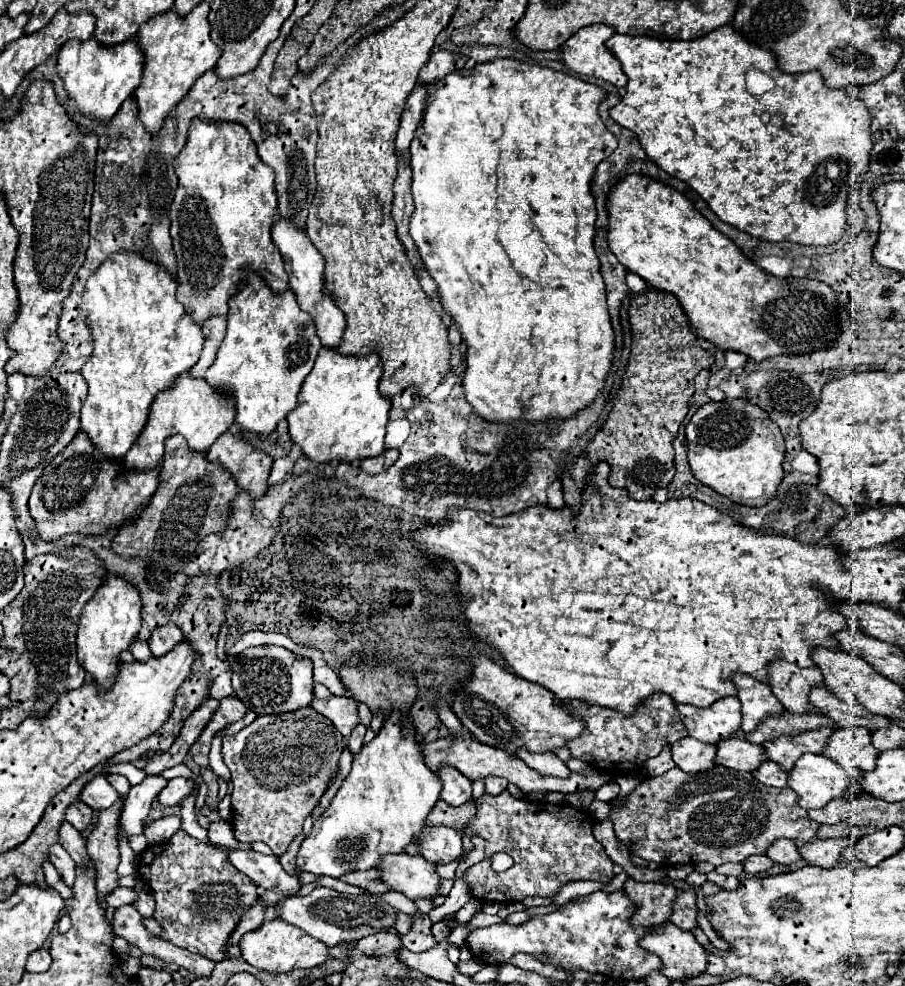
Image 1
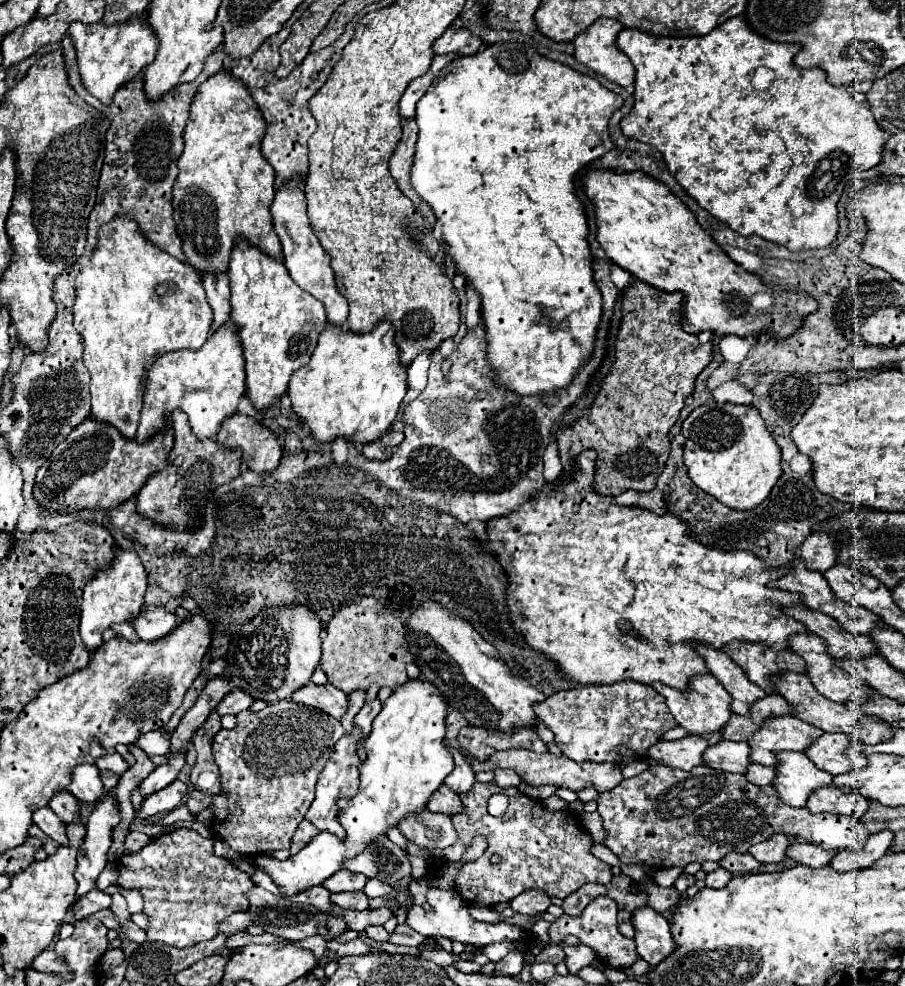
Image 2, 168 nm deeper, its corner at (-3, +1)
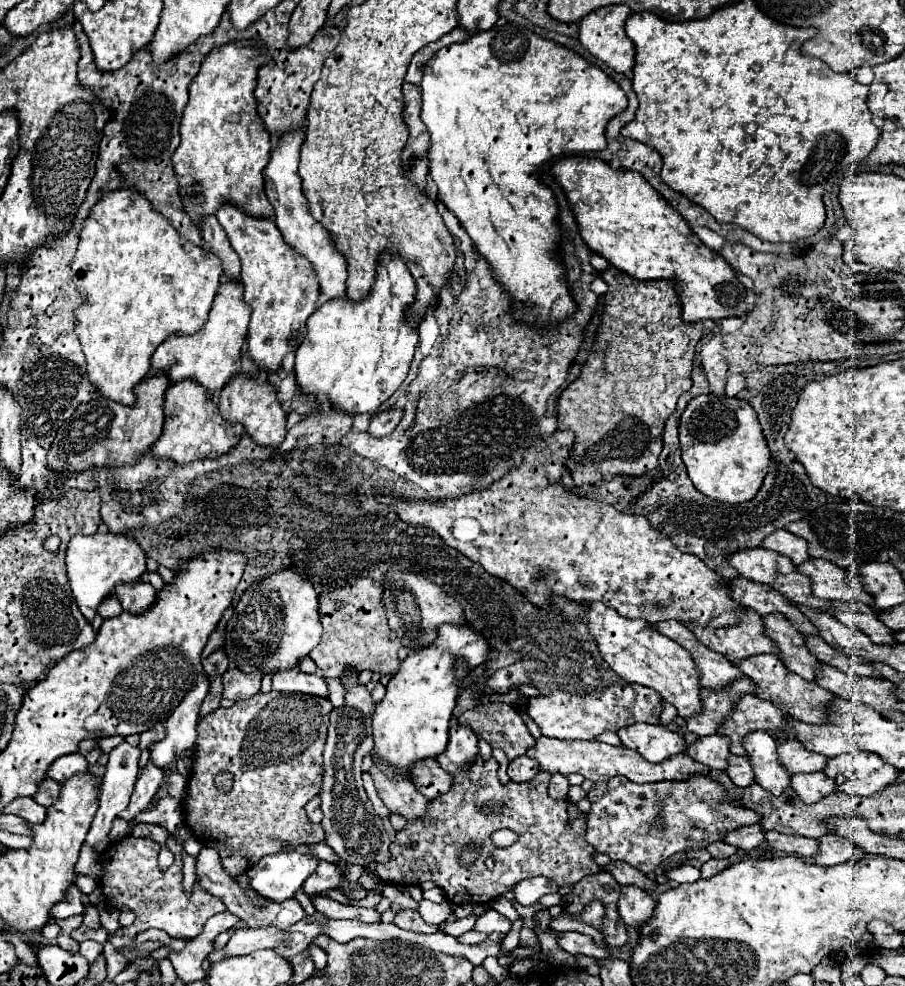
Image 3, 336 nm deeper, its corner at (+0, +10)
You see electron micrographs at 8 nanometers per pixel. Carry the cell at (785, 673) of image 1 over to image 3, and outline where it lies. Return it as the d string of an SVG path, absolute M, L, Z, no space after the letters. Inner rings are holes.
M753 610L743 618L741 626L729 628L705 628L699 624L687 624L689 630L711 650L723 654L733 664L757 654L777 654L775 642L765 634L761 616Z

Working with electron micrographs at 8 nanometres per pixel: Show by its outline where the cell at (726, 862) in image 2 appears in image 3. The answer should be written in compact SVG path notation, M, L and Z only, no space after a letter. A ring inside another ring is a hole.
M713 842L709 844L707 852L713 856L713 858L731 858L733 854L737 854L737 848L735 846L729 846L725 842Z

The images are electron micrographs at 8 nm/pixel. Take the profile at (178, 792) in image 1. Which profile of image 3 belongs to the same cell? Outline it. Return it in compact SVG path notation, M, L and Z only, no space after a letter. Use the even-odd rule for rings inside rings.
M153 762L147 764L147 768L139 774L137 784L135 784L135 792L131 796L129 806L119 814L125 820L135 818L139 812L147 810L147 806L151 804L153 796L157 794L157 790L165 784L165 772L161 768L157 768Z

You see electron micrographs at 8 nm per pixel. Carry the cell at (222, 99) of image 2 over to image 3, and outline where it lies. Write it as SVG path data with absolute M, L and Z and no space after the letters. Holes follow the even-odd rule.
M235 40L221 48L215 48L205 56L199 74L189 86L189 102L183 110L179 126L181 144L173 152L171 160L175 176L179 180L179 198L183 202L183 210L197 228L201 228L203 218L215 214L225 204L233 204L235 208L243 210L253 218L273 218L273 206L265 196L263 182L263 170L271 156L271 138L263 128L253 96L253 90L257 86L257 68L263 66L269 60L269 56L267 52L255 46L259 46L259 42Z

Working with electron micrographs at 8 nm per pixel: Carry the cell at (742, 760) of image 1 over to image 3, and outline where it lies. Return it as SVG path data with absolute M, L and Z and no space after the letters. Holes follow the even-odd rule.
M713 734L713 736L703 736L699 740L695 740L687 754L709 766L709 768L715 768L715 770L725 770L727 768L727 758L729 758L729 738L725 738L723 734Z

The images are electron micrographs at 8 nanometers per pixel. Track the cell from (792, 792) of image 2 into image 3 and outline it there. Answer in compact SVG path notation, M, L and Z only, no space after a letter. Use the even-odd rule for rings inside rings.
M753 732L743 742L747 756L751 758L755 782L771 794L783 794L791 788L791 774L781 766L777 758L777 742L765 732Z

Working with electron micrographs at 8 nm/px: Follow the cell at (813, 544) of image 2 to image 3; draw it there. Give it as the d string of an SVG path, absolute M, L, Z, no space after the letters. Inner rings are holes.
M777 530L775 534L769 534L763 540L763 546L769 548L769 550L775 550L779 554L785 554L795 564L809 560L809 546L807 546L805 538L795 536L791 532L787 532L787 530Z

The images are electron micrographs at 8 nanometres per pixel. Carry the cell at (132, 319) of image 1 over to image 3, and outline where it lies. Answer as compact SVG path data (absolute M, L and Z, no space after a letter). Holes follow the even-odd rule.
M123 188L105 194L85 220L77 254L71 262L71 280L77 292L85 296L85 302L75 312L75 332L87 358L89 380L101 396L129 406L137 398L135 386L149 372L153 350L173 334L191 336L205 326L219 290L221 262L215 256L205 256L199 246L181 240L171 222L157 214L145 196Z

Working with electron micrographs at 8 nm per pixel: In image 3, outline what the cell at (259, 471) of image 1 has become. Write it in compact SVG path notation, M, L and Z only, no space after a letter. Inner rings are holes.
M237 376L233 380L229 380L229 384L221 390L219 400L217 400L219 412L221 416L231 422L231 424L241 424L245 428L245 432L259 444L259 446L277 446L283 442L287 430L285 430L285 422L287 416L281 408L281 404L277 402L275 396L275 388L271 384L259 384L257 380L251 378L243 378Z

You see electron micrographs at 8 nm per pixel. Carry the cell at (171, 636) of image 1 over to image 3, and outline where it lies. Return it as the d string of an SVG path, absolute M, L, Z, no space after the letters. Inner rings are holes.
M137 582L135 586L117 586L115 594L123 610L129 614L143 614L157 600L157 590L149 582Z

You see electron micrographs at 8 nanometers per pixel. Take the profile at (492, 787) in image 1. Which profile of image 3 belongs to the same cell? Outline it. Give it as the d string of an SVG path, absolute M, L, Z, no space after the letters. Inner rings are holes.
M521 756L521 758L511 760L511 762L509 762L509 770L507 770L507 774L509 774L509 778L511 778L513 782L531 780L537 772L539 772L537 762L533 762L533 760L527 758L527 756Z

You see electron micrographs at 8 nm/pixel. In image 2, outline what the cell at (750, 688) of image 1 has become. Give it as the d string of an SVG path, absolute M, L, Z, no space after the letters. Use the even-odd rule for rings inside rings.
M696 645L694 647L698 651L698 655L706 661L708 671L722 683L722 687L730 693L732 697L732 711L738 715L746 715L748 707L764 697L764 689L760 689L758 685L754 685L752 681L748 681L748 677L744 675L744 671L740 671L740 667L736 667L736 663L732 663L732 659L728 659L728 655L724 655L718 649L712 649L708 645Z

